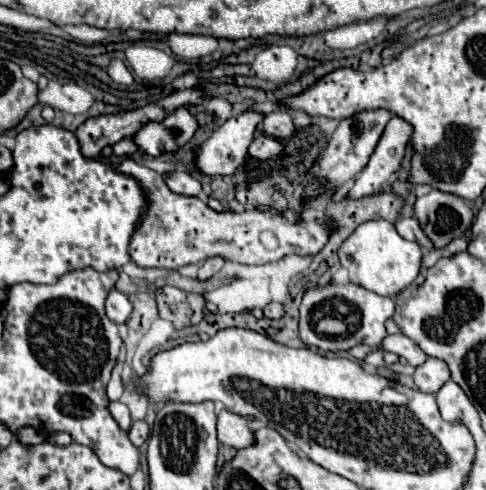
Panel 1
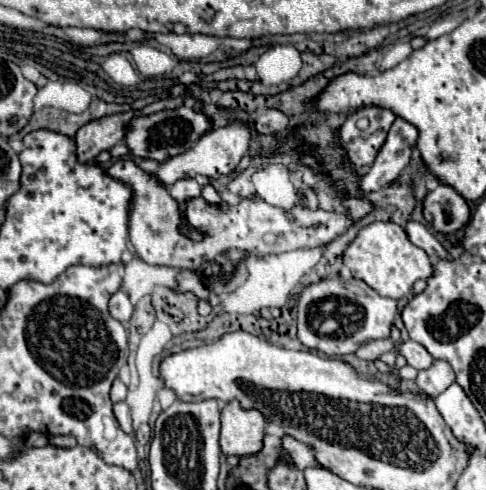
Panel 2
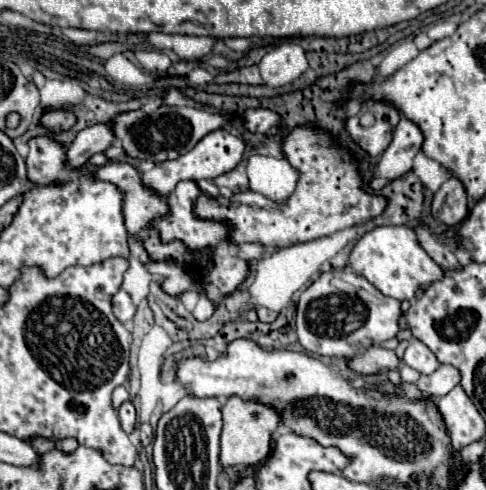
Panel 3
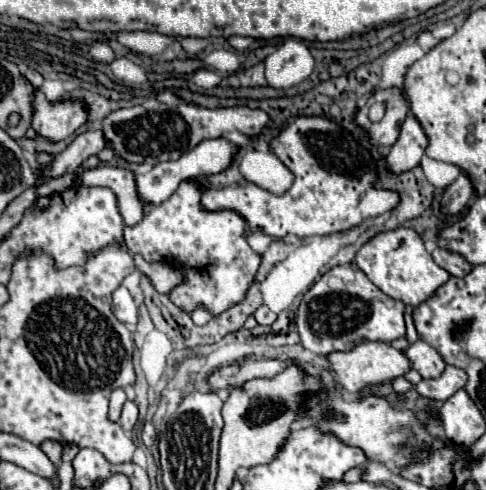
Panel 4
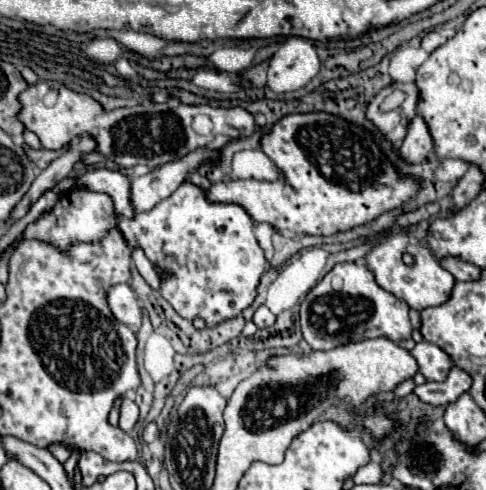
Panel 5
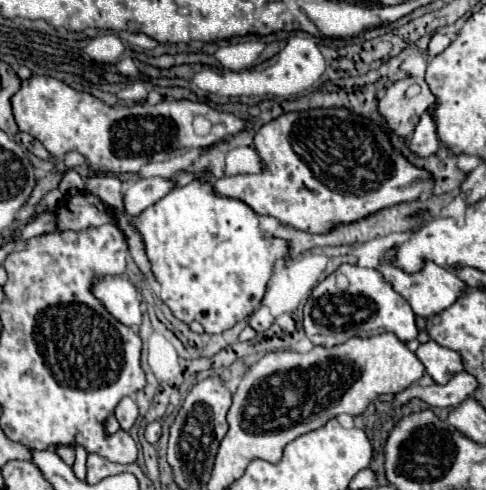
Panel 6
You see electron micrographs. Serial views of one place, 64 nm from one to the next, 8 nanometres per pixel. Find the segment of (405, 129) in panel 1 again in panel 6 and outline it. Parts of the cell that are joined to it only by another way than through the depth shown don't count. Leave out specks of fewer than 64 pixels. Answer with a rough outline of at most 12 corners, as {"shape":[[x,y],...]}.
{"shape":[[424,112],[408,148],[416,156],[432,156],[440,148],[436,124]]}

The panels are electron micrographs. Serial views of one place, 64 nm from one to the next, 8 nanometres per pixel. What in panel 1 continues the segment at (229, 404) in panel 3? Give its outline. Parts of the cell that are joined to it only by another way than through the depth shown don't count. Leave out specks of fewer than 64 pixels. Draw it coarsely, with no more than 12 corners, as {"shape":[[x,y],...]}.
{"shape":[[222,410],[218,440],[234,448],[252,444],[248,418]]}

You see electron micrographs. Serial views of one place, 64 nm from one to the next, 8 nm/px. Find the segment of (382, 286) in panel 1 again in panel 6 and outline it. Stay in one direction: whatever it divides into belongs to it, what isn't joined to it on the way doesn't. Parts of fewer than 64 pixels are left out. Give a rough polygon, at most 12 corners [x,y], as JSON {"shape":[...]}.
{"shape":[[388,248],[378,272],[428,318],[456,302],[464,282],[448,268],[424,262],[408,274]]}

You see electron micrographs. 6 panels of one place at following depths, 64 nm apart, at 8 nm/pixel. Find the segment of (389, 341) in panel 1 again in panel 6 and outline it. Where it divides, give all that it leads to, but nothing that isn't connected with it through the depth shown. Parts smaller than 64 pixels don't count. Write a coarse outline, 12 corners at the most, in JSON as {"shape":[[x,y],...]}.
{"shape":[[432,340],[416,356],[436,384],[464,370],[460,356]]}

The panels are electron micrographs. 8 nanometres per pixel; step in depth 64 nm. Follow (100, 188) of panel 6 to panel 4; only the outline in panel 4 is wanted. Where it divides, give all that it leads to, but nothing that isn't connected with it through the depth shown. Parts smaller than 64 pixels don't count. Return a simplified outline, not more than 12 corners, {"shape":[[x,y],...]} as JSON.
{"shape":[[100,164],[86,170],[86,186],[106,186],[118,196],[126,226],[136,226],[146,204],[128,168]]}

